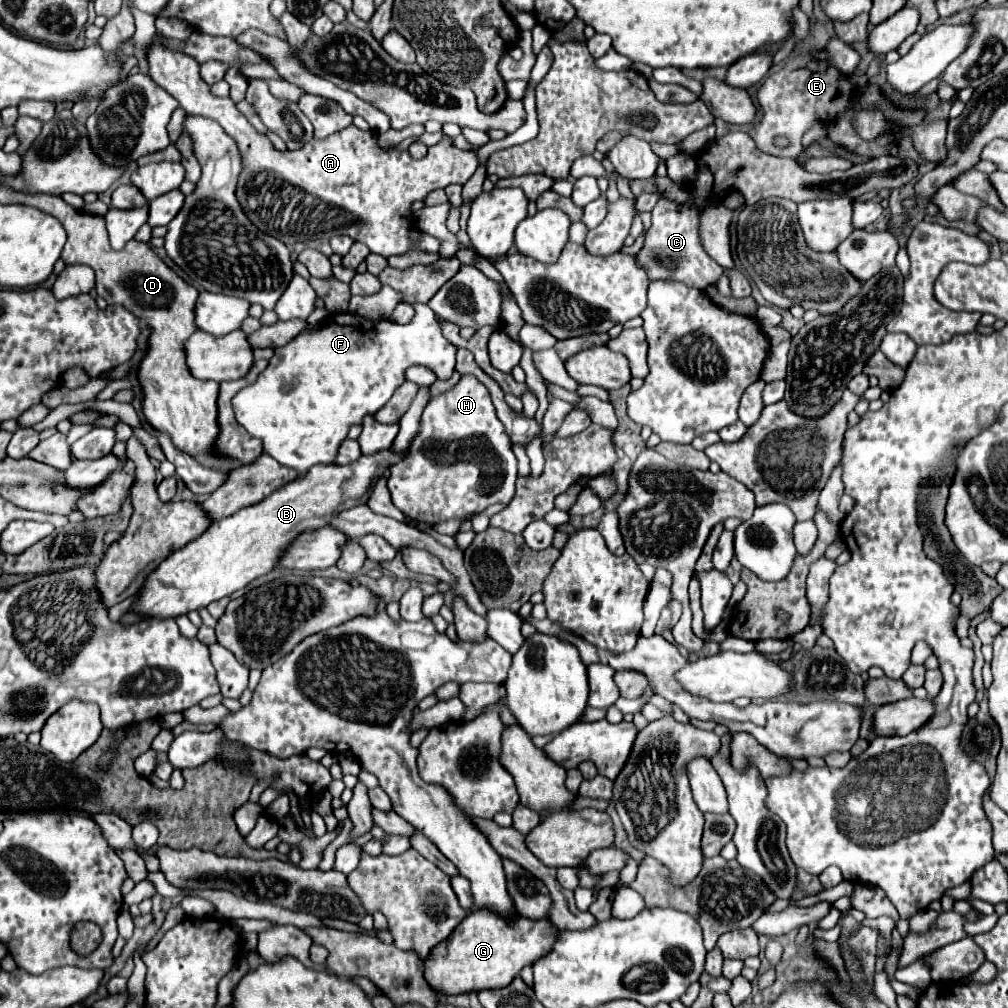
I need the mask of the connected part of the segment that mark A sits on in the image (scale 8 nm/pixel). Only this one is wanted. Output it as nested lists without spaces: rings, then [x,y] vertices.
[[[161,32],[153,36],[147,62],[149,76],[171,92],[179,108],[187,114],[201,114],[219,122],[237,142],[243,156],[243,172],[239,174],[235,196],[247,218],[261,232],[283,240],[285,246],[347,234],[385,258],[403,254],[411,246],[411,204],[449,184],[465,184],[477,168],[475,152],[455,148],[449,136],[443,136],[439,144],[431,146],[425,158],[413,160],[407,150],[399,152],[377,146],[373,132],[363,132],[355,126],[347,126],[323,140],[313,138],[303,148],[279,152],[267,136],[259,134],[247,122],[231,98],[217,98],[209,92],[209,86],[199,76],[199,64],[191,56],[179,50],[167,50]]]

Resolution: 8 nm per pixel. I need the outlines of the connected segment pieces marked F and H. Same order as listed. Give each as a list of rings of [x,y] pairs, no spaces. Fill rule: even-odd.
[[[415,304],[415,318],[409,324],[391,320],[369,320],[359,314],[333,314],[311,332],[299,334],[289,344],[275,348],[269,366],[259,374],[257,382],[243,388],[233,398],[237,422],[255,438],[263,440],[263,452],[287,468],[295,468],[297,476],[305,476],[315,464],[335,464],[339,444],[347,438],[351,426],[361,426],[363,416],[375,414],[385,406],[393,392],[405,382],[405,370],[413,364],[425,364],[435,370],[437,378],[449,378],[455,368],[455,346],[443,338],[435,312],[427,304]]]
[[[461,376],[451,390],[429,400],[419,432],[405,460],[391,468],[387,486],[393,504],[407,520],[437,524],[449,518],[463,518],[469,512],[483,512],[491,504],[511,502],[515,480],[517,458],[503,424],[495,416],[487,388],[475,376]]]

